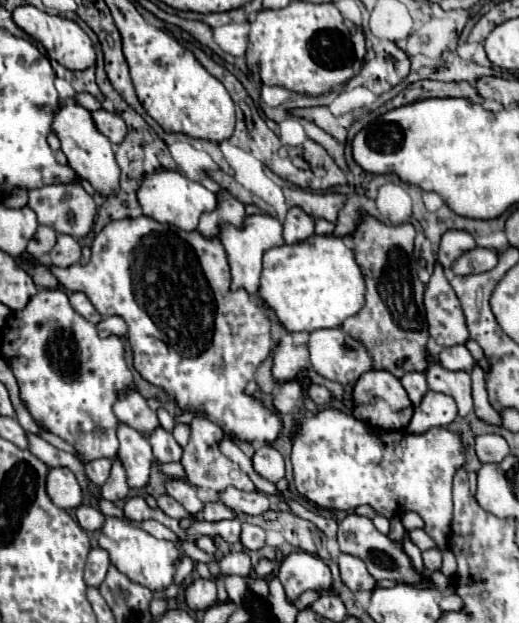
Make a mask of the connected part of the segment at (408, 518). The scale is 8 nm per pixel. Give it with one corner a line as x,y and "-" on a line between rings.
403,513
403,517
401,517
401,521
403,521
403,525
405,525
405,529
409,529
409,531
413,531
413,529
423,529
423,519
417,515
417,513

